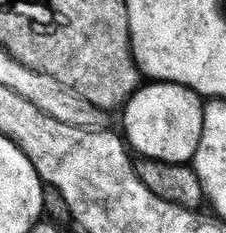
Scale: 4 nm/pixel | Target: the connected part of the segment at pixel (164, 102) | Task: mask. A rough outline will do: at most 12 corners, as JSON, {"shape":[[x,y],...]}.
{"shape":[[170,81],[123,106],[138,158],[189,165],[206,102]]}

